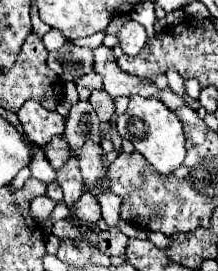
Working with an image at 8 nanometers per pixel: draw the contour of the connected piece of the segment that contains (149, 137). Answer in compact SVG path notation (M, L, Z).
M143 96L129 98L127 110L117 118L117 130L119 130L121 138L127 138L127 140L133 142L135 150L141 152L147 158L147 162L159 174L171 174L183 164L185 136L183 136L181 122L159 100L149 100L149 98L143 98Z

